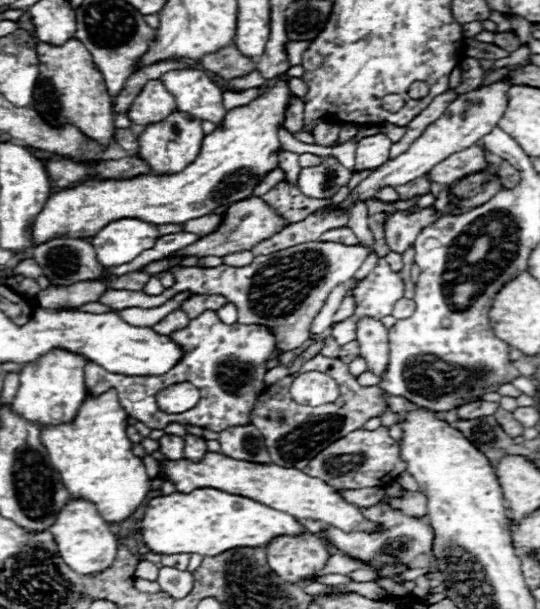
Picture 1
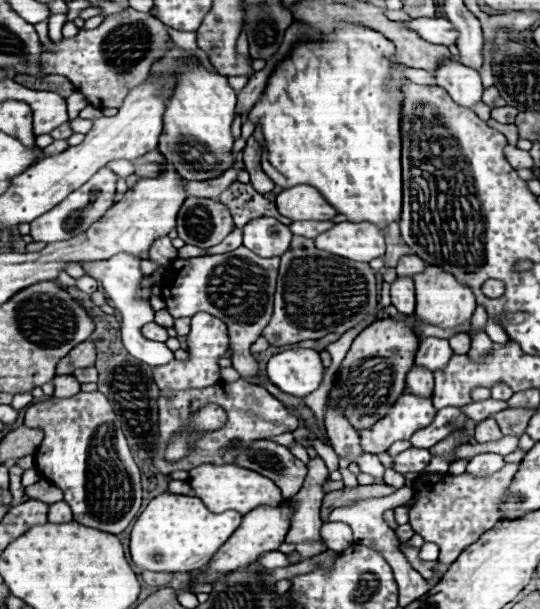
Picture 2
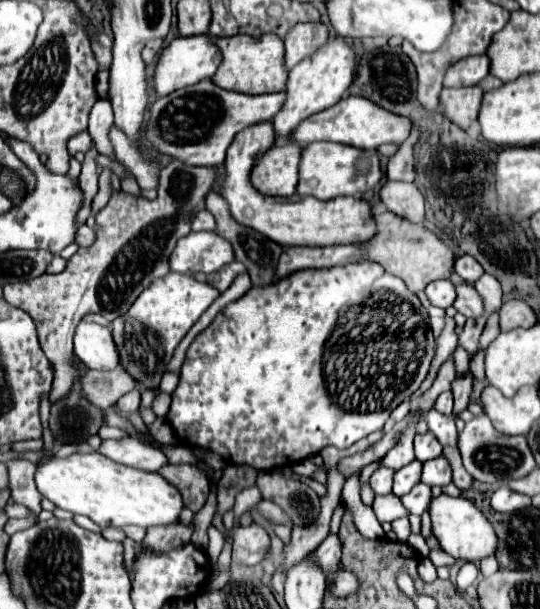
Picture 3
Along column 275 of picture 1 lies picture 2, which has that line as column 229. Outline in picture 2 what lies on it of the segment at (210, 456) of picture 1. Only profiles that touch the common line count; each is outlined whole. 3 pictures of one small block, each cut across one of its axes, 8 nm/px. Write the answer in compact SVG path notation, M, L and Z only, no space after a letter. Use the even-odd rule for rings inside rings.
M202 464L198 468L192 468L188 472L188 484L194 490L194 496L200 498L212 512L224 512L224 510L236 510L240 514L246 514L258 506L278 506L282 502L280 488L272 484L266 476L260 476L256 472L248 472L246 468L228 464L228 466L212 466L212 464Z

